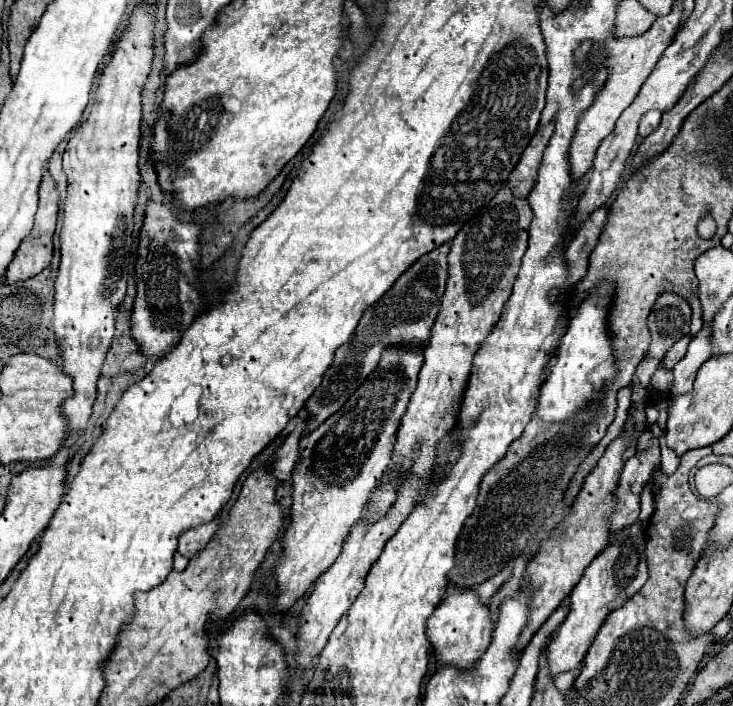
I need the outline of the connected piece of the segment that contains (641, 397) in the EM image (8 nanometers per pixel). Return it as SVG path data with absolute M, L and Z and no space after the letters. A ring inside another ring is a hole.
M664 293L660 295L660 299L656 301L650 317L648 317L648 327L650 327L650 333L652 333L652 343L650 343L650 349L648 349L648 355L646 359L638 365L636 373L634 373L634 379L632 379L632 385L634 385L634 395L632 395L632 403L638 405L638 411L634 415L636 419L636 429L638 433L646 427L646 415L644 415L644 405L646 405L646 393L644 393L644 387L648 385L656 365L660 363L660 359L664 357L664 353L684 335L690 331L690 305L688 301L684 301L682 297L676 297L672 293Z

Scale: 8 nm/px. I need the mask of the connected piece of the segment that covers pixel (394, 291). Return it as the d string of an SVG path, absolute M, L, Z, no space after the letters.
M440 245L432 253L420 257L420 261L410 265L406 273L402 273L402 277L392 285L392 289L384 293L384 297L362 315L352 335L352 341L336 351L334 363L324 373L322 385L314 391L314 395L306 403L306 409L310 411L310 427L308 427L310 431L316 429L332 413L336 413L344 405L344 401L348 401L348 397L358 387L358 383L364 381L364 377L368 377L372 369L376 369L386 345L396 341L412 341L412 339L426 341L430 337L430 329L436 321L436 315L440 311L440 299L446 289L448 253L450 247Z

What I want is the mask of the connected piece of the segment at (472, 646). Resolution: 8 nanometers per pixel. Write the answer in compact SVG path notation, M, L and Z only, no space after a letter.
M456 589L446 593L446 597L440 601L432 617L426 625L428 639L436 651L436 655L446 665L466 667L474 665L476 659L484 653L484 649L490 643L492 637L492 619L490 619L490 605L482 603L476 589Z

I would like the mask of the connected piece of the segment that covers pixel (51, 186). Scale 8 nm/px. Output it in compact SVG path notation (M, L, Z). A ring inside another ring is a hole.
M44 169L42 183L40 183L40 203L38 203L38 213L36 213L36 219L34 219L34 229L28 237L24 237L24 241L20 243L20 247L16 249L16 253L14 253L14 257L8 265L8 271L6 271L6 281L8 283L30 279L30 277L38 275L44 267L50 265L52 237L54 237L54 229L56 229L56 219L58 219L58 201L60 201L60 193L56 189L56 181L52 179L50 171Z

